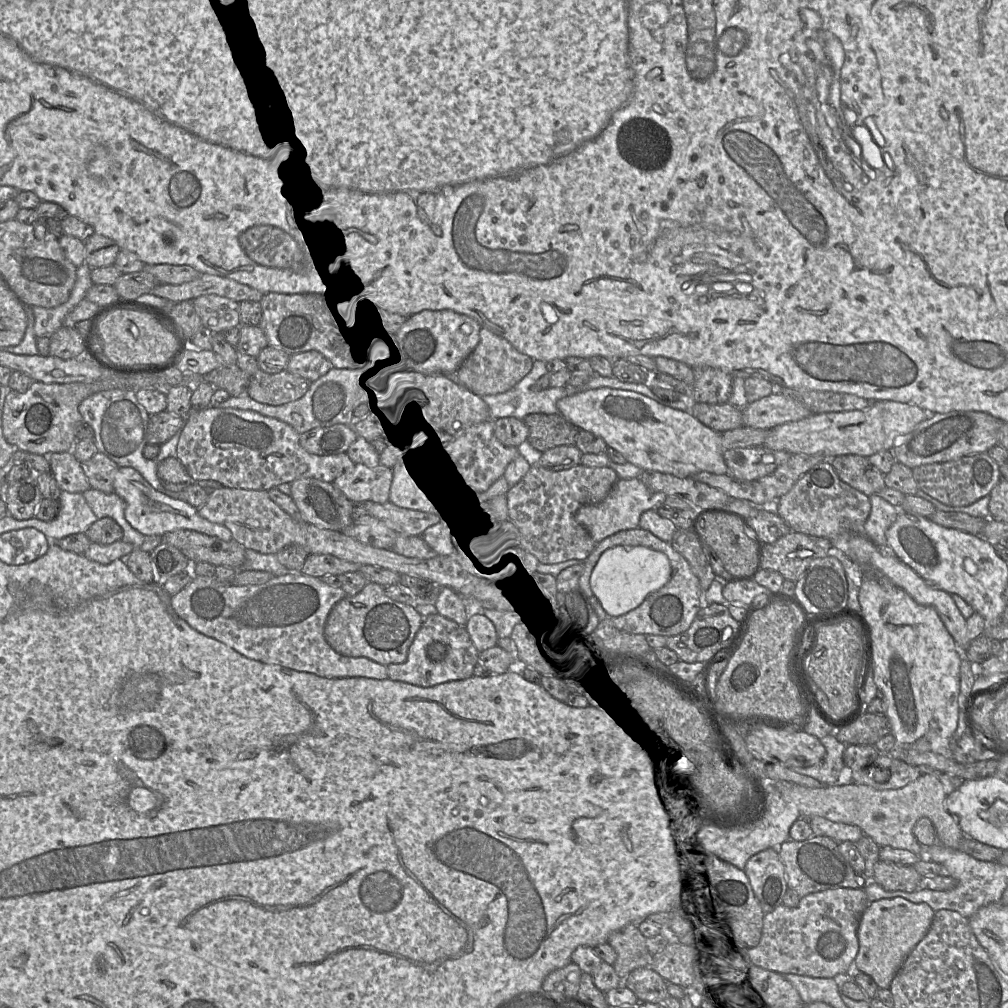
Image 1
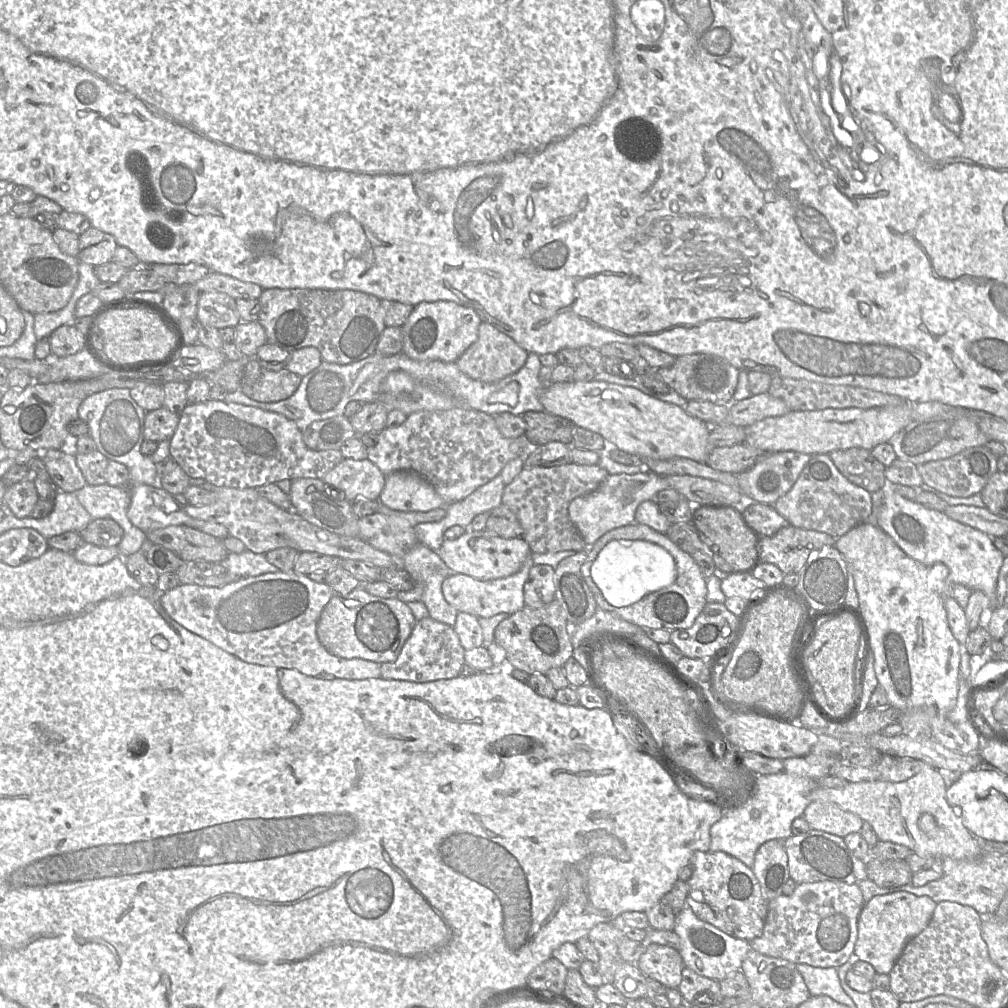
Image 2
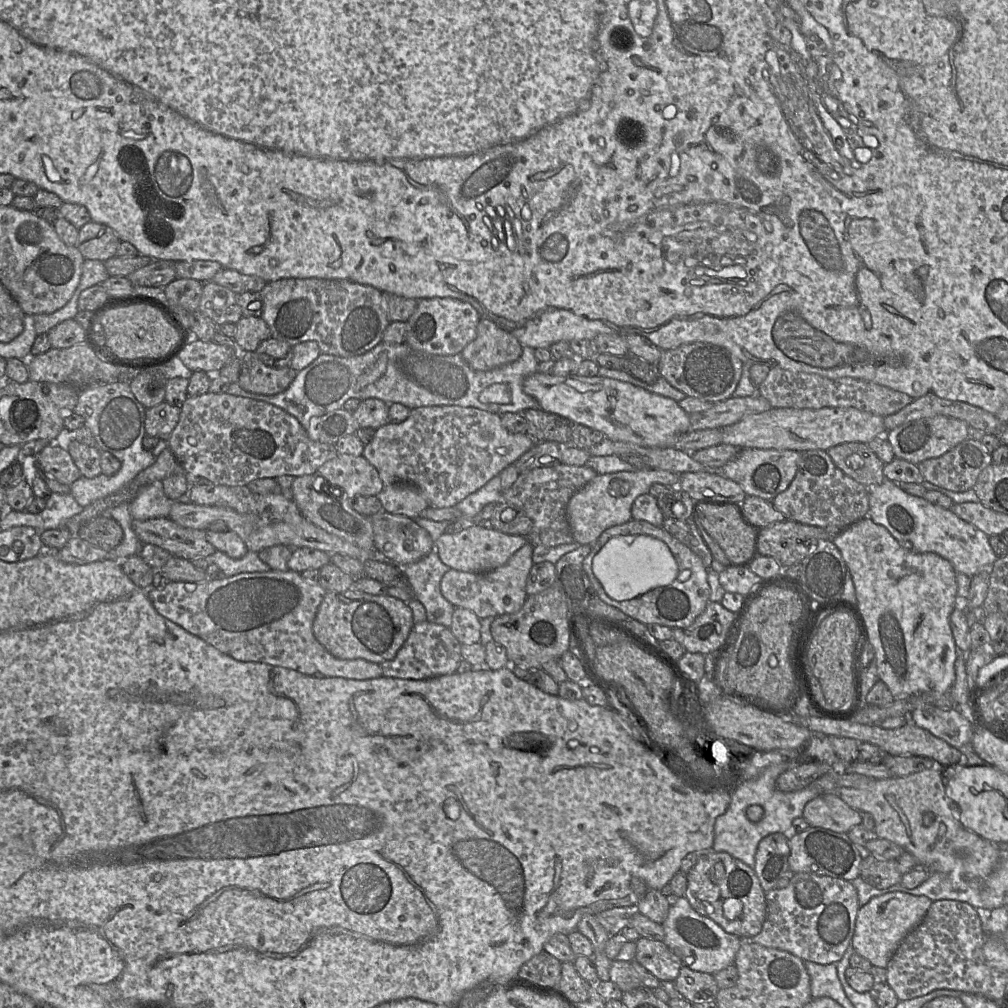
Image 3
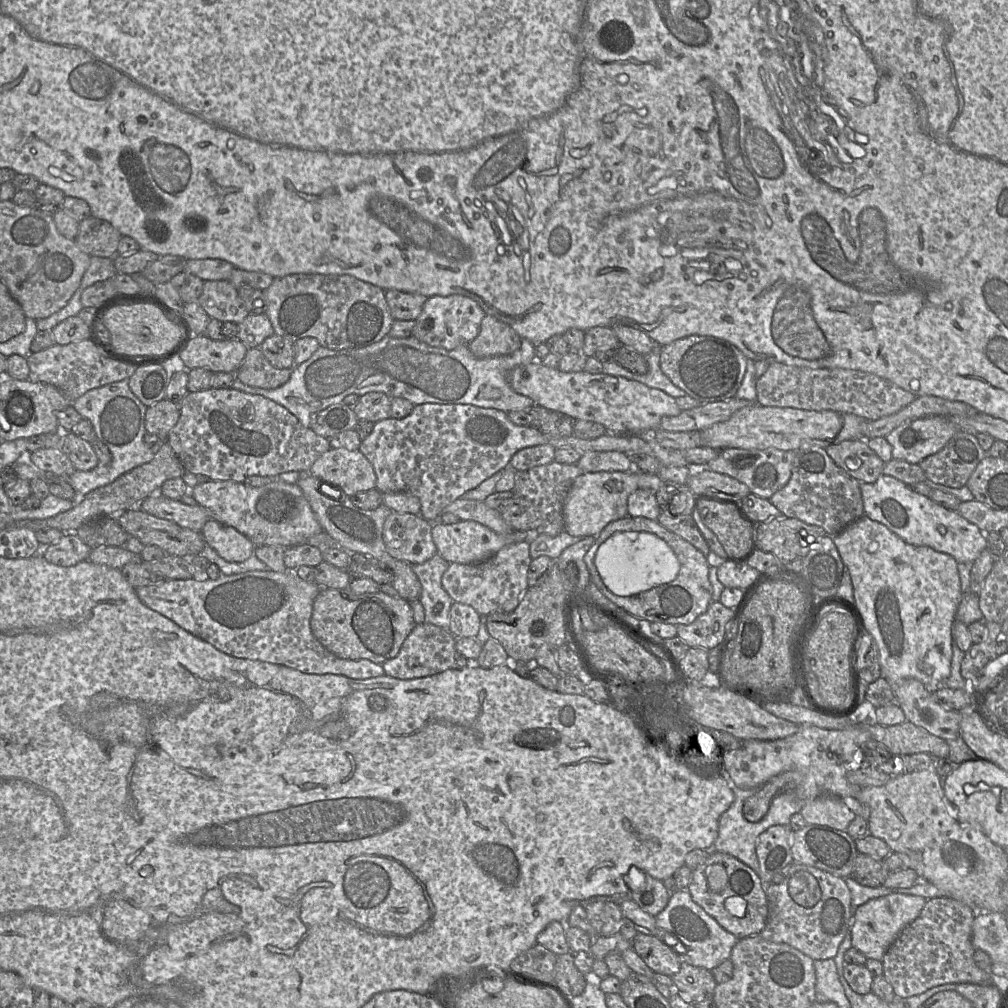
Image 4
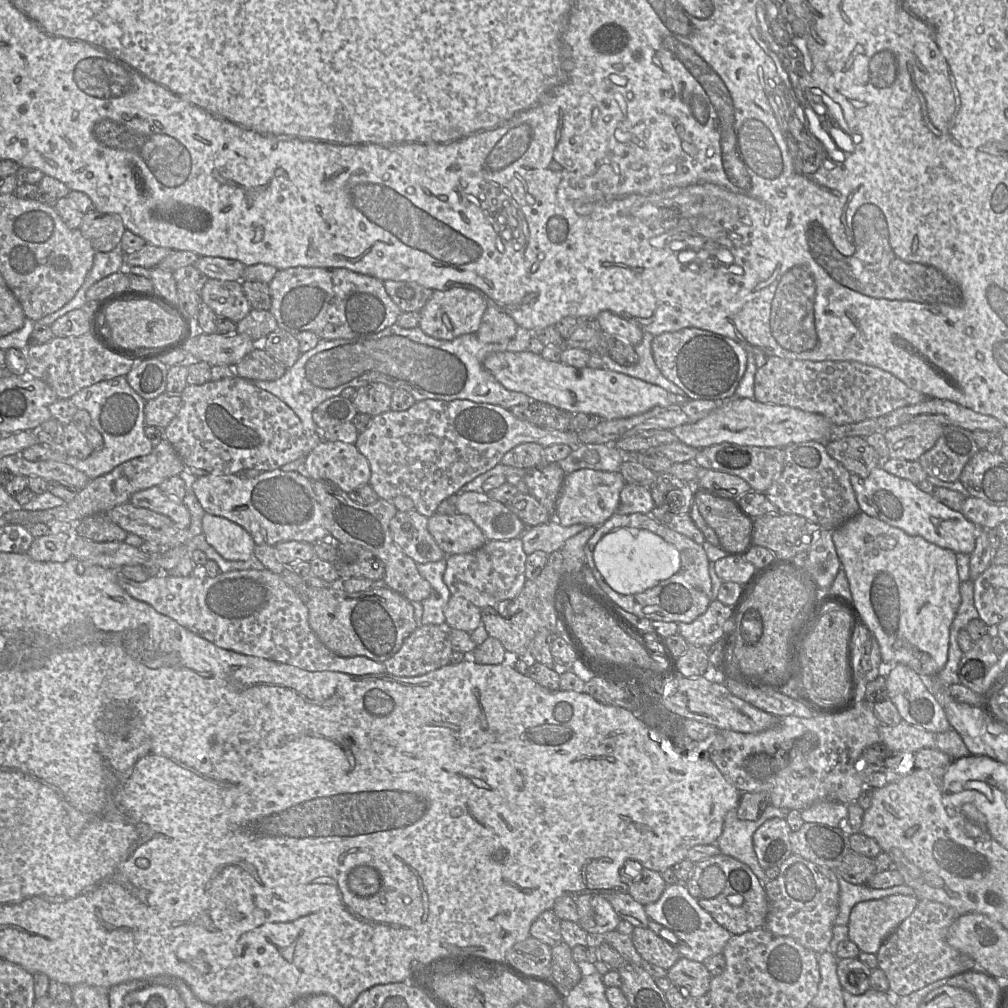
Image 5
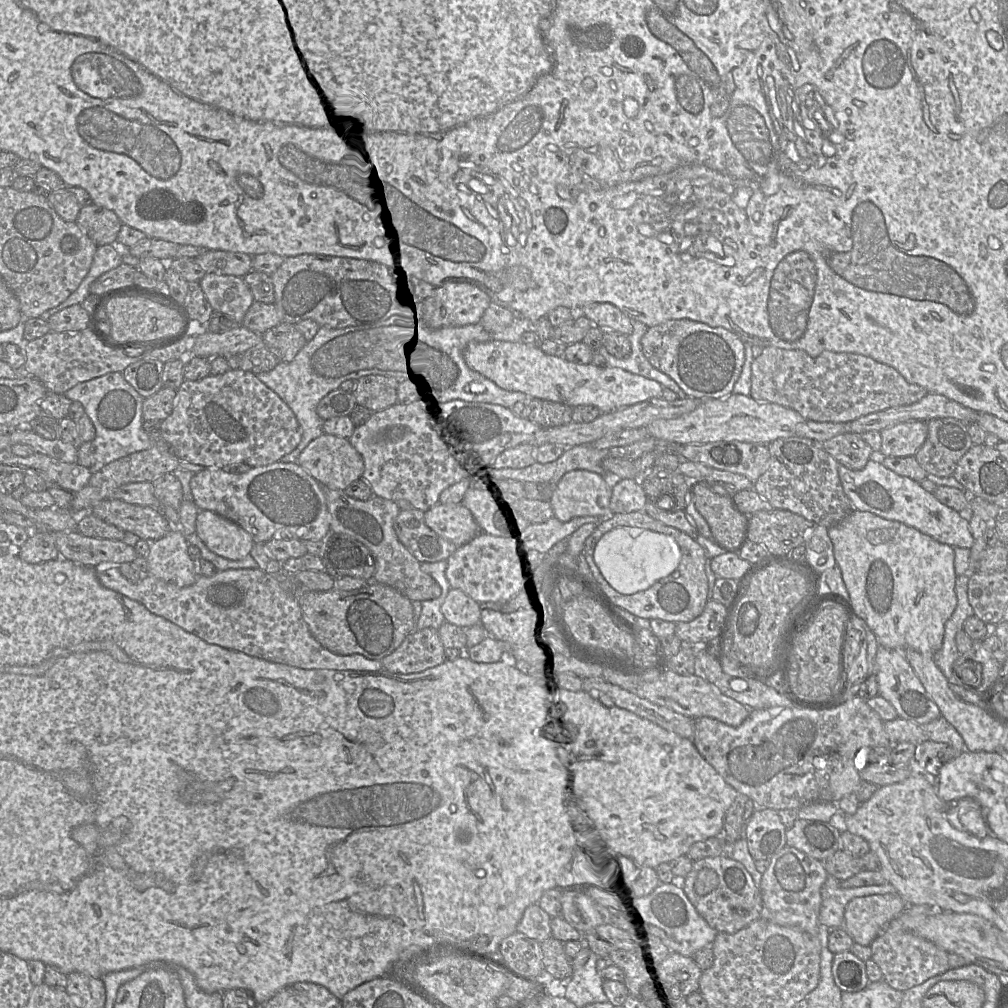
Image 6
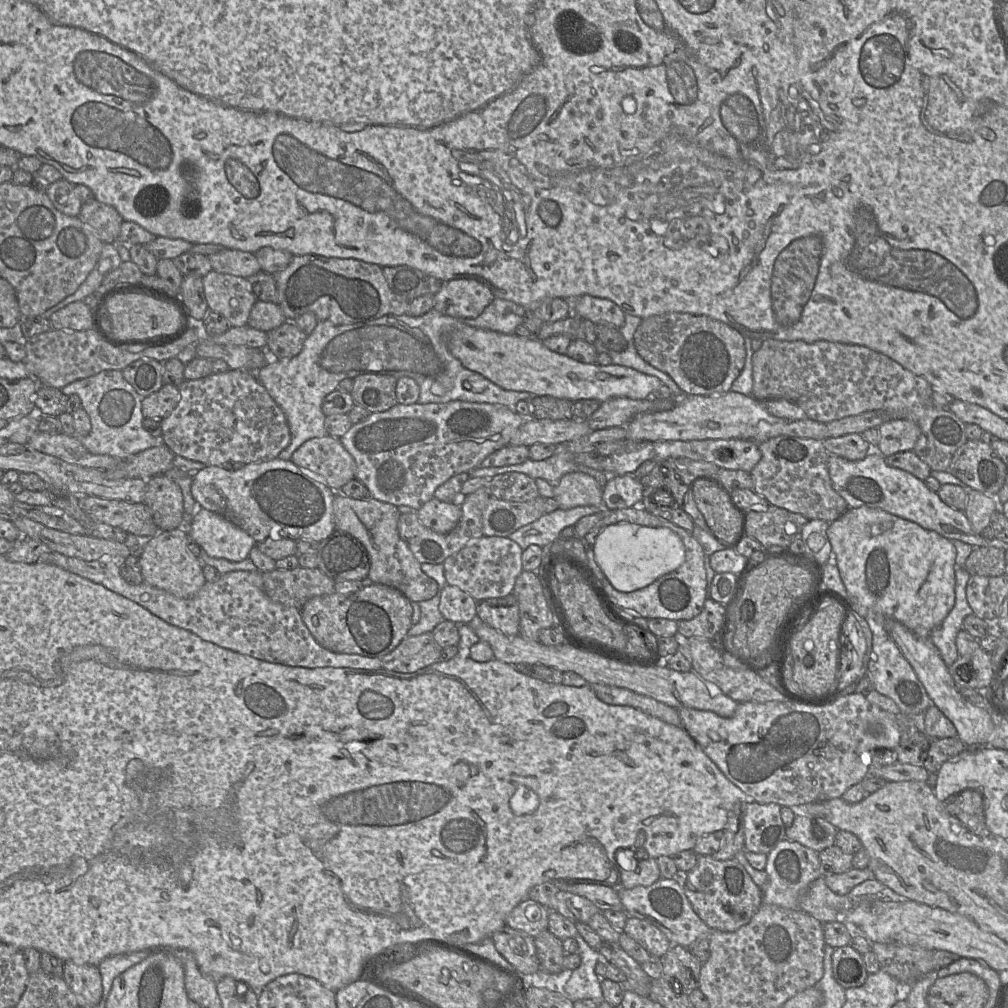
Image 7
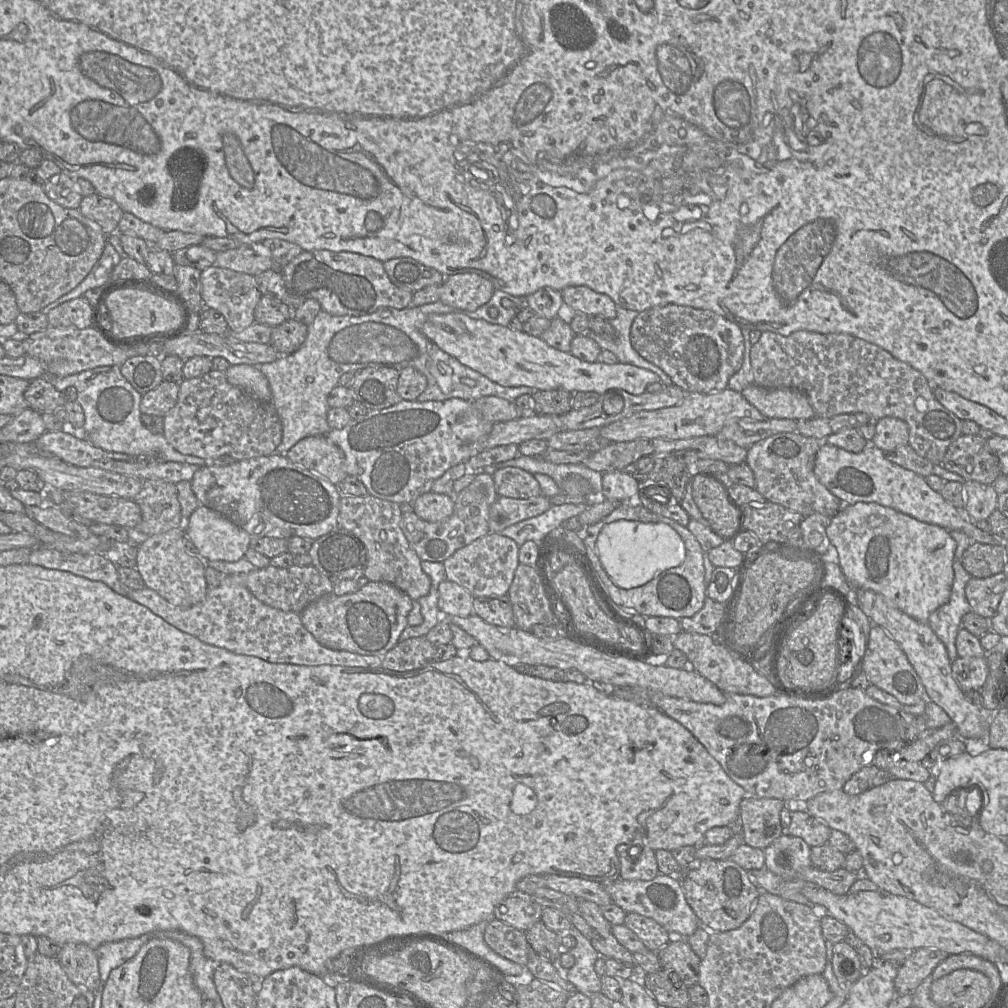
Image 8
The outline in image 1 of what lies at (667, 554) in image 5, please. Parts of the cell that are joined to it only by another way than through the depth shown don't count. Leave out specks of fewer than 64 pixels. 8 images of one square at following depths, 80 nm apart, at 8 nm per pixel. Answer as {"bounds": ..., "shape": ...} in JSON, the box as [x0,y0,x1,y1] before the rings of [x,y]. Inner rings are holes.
{"bounds":[590,546,671,616],"shape":[[[615,546],[599,557],[590,575],[590,587],[609,615],[621,616],[638,607],[670,577],[671,565],[664,553],[644,546]]]}

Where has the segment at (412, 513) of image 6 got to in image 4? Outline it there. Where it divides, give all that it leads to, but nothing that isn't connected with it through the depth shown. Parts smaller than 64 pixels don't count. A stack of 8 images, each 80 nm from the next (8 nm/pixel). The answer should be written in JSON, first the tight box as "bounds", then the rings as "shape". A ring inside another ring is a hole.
{"bounds":[383,512,437,564],"shape":[[[391,512],[383,526],[386,551],[410,564],[424,563],[437,553],[431,527],[419,514]]]}

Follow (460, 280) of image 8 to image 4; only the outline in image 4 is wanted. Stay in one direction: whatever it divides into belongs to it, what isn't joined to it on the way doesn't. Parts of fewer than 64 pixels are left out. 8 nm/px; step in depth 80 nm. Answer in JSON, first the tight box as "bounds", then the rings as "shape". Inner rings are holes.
{"bounds":[412,294,486,349],"shape":[[[460,294],[428,297],[419,316],[414,320],[412,336],[430,346],[455,349],[468,345],[480,331],[483,317],[486,315],[481,306],[473,299]]]}

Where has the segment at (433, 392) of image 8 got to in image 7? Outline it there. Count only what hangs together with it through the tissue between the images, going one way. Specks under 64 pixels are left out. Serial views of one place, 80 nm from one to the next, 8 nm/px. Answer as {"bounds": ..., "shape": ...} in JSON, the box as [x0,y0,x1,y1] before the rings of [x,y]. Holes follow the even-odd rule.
{"bounds":[254,297,532,460],"shape":[[[495,297],[492,302],[484,309],[484,311],[476,318],[455,318],[451,317],[445,314],[442,314],[438,311],[436,311],[434,308],[428,311],[427,313],[417,316],[417,317],[412,317],[407,314],[402,314],[402,315],[385,315],[380,318],[374,319],[374,320],[369,320],[369,321],[361,321],[358,323],[354,324],[346,324],[346,325],[335,325],[331,323],[330,321],[318,321],[314,331],[307,335],[307,338],[304,342],[303,348],[301,352],[292,357],[292,358],[287,358],[287,359],[271,359],[269,356],[269,361],[262,367],[260,367],[257,371],[254,371],[256,374],[256,377],[258,380],[262,383],[262,385],[266,388],[267,392],[269,395],[273,398],[273,400],[278,404],[278,406],[283,410],[287,422],[290,428],[291,432],[291,442],[289,446],[284,449],[278,456],[278,458],[282,460],[291,460],[291,457],[293,453],[307,440],[312,439],[312,438],[317,438],[317,437],[323,437],[328,434],[326,428],[325,428],[325,415],[322,411],[322,404],[324,398],[331,393],[332,391],[336,390],[338,388],[339,383],[345,379],[345,378],[355,378],[356,376],[360,374],[365,374],[365,373],[376,373],[376,374],[387,374],[387,375],[392,375],[396,377],[397,379],[402,377],[402,376],[407,376],[412,379],[414,379],[417,384],[420,387],[420,394],[418,398],[418,403],[420,404],[426,404],[426,403],[445,403],[449,402],[452,400],[461,400],[461,401],[466,401],[466,402],[479,402],[479,403],[490,403],[490,404],[502,404],[506,407],[509,408],[514,408],[515,404],[519,402],[520,400],[530,400],[532,396],[528,392],[520,392],[520,391],[512,391],[512,390],[505,390],[495,383],[491,382],[487,378],[485,378],[483,375],[469,370],[463,366],[463,364],[455,358],[449,351],[447,347],[447,336],[455,329],[458,327],[461,327],[464,324],[467,324],[469,326],[473,326],[476,328],[480,329],[485,329],[485,330],[491,330],[491,331],[496,331],[500,332],[503,334],[514,334],[515,329],[523,323],[523,317],[516,315],[509,310],[511,301],[510,300],[505,300],[501,298]]]}

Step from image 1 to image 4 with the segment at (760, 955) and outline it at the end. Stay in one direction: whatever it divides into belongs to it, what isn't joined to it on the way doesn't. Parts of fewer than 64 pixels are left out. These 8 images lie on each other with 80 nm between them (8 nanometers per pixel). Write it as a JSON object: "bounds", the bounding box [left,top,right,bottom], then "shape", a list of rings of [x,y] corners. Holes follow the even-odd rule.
{"bounds":[759,862,851,960],"shape":[[[792,862],[782,883],[765,885],[768,918],[759,934],[772,943],[787,944],[813,960],[834,959],[850,929],[851,893],[843,878]]]}

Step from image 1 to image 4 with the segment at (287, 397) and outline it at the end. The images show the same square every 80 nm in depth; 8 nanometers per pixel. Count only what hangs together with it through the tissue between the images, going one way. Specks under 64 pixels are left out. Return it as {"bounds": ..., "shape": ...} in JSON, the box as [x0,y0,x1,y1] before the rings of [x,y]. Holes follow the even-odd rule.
{"bounds":[237,348,292,389],"shape":[[[260,348],[248,349],[237,369],[237,380],[248,386],[276,389],[289,381],[292,369],[279,369],[271,365]]]}

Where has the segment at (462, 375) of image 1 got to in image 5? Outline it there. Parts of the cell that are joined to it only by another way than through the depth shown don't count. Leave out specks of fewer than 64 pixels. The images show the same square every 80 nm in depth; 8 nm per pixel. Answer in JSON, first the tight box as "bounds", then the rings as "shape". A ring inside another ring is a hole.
{"bounds":[476,306,518,343],"shape":[[[488,306],[482,316],[476,336],[482,343],[502,343],[512,339],[517,328],[518,326],[512,317],[493,306]]]}

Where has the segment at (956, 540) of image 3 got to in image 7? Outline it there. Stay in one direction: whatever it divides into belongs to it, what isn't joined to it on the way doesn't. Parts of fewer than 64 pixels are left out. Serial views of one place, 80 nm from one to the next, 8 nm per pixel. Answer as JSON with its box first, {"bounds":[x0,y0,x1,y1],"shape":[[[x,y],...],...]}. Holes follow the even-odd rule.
{"bounds":[828,454,1002,547],"shape":[[[867,454],[861,460],[850,461],[836,455],[829,455],[828,470],[834,489],[845,499],[849,508],[862,506],[880,508],[893,515],[910,520],[921,527],[932,530],[950,540],[960,540],[974,547],[1002,545],[998,540],[988,540],[974,531],[964,511],[946,504],[924,482],[913,474],[889,466],[885,456]]]}

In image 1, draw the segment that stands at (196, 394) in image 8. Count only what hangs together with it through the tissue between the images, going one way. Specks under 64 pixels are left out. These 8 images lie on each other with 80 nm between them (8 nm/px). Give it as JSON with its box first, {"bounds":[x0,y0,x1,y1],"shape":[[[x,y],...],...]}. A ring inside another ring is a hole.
{"bounds":[176,406,355,490],"shape":[[[209,406],[192,410],[185,418],[177,444],[176,457],[184,465],[194,482],[213,480],[224,487],[250,490],[266,490],[282,483],[291,483],[298,478],[315,478],[332,483],[337,477],[351,472],[355,463],[346,453],[315,455],[300,445],[300,435],[289,424],[264,416],[252,410]]]}

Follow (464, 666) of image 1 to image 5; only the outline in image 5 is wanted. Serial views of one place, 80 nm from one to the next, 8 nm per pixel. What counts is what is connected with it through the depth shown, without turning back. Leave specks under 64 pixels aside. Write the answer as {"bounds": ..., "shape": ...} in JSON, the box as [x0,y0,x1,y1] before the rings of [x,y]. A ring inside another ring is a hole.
{"bounds":[383,624,452,676],"shape":[[[432,624],[419,625],[405,639],[400,650],[393,657],[383,662],[383,665],[388,673],[395,676],[419,676],[450,664],[452,652],[446,627]]]}

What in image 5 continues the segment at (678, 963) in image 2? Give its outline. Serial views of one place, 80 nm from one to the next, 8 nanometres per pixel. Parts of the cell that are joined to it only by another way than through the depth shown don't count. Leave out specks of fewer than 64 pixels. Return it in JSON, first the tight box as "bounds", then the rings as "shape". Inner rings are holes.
{"bounds":[631,927,681,970],"shape":[[[634,927],[631,939],[644,960],[665,970],[670,969],[681,957],[674,947],[648,927]]]}

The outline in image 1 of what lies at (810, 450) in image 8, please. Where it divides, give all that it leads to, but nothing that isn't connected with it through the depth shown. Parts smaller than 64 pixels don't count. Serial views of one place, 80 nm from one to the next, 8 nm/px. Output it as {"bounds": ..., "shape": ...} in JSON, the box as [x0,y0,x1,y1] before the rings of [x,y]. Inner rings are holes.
{"bounds":[777,459,871,539],"shape":[[[830,459],[819,462],[809,471],[807,471],[804,475],[802,475],[798,479],[798,481],[793,485],[793,487],[777,501],[777,514],[786,522],[786,524],[790,527],[792,531],[804,533],[807,535],[814,535],[818,537],[826,537],[828,539],[832,539],[843,532],[863,532],[863,524],[868,519],[870,512],[871,512],[870,497],[865,495],[861,491],[851,487],[847,483],[843,482],[837,475],[832,464],[830,463]]]}

